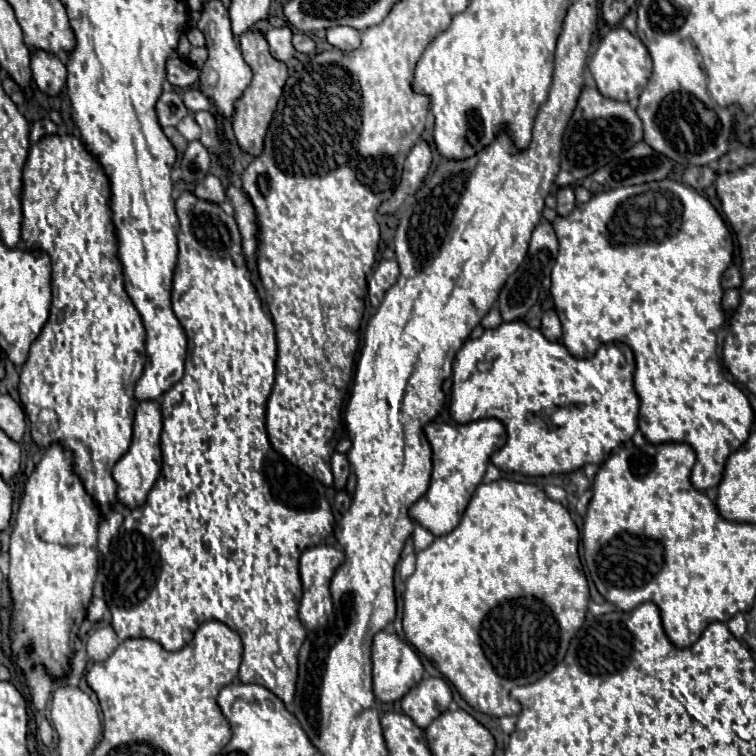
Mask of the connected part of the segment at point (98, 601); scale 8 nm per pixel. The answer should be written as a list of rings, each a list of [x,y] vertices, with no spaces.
[[[93,598],[93,600],[91,600],[91,604],[89,604],[89,610],[87,610],[87,620],[89,620],[91,624],[101,622],[101,620],[103,620],[105,610],[107,610],[105,600],[103,600],[103,598]]]

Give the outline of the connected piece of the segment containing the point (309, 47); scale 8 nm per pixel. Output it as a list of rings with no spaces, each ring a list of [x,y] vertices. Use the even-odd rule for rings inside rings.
[[[299,32],[293,36],[293,46],[301,54],[311,54],[315,50],[315,42],[307,34],[299,34]]]

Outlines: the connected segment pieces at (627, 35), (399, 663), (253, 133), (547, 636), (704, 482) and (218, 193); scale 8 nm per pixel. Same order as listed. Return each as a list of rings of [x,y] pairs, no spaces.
[[[617,26],[617,28],[611,28],[609,34],[601,40],[597,52],[593,54],[593,58],[589,62],[589,70],[603,96],[613,98],[613,100],[633,102],[641,96],[641,92],[653,72],[653,62],[651,62],[651,56],[647,52],[645,44],[637,36],[633,36],[629,30]]]
[[[379,632],[373,638],[373,690],[381,702],[397,702],[409,688],[417,686],[423,678],[423,664],[413,648],[397,634]]]
[[[249,30],[239,38],[239,42],[241,42],[243,60],[249,64],[249,68],[253,72],[253,80],[251,80],[249,88],[243,92],[241,100],[237,102],[237,110],[235,110],[235,116],[233,116],[233,132],[235,132],[235,138],[239,142],[239,148],[245,154],[257,158],[263,152],[265,132],[269,128],[269,122],[273,118],[277,100],[281,98],[283,86],[285,86],[285,80],[287,80],[287,66],[283,62],[275,60],[269,54],[269,46],[267,46],[265,38],[259,32]]]
[[[499,478],[495,482],[483,482],[477,486],[463,514],[461,524],[451,534],[435,538],[435,542],[429,548],[417,552],[417,566],[415,572],[405,580],[403,600],[405,600],[405,608],[403,608],[405,638],[435,664],[435,668],[459,690],[463,700],[489,716],[517,716],[521,712],[521,704],[517,704],[517,700],[511,700],[509,696],[511,688],[519,684],[531,684],[541,676],[545,676],[547,672],[551,672],[565,658],[571,638],[585,622],[587,604],[589,604],[589,584],[581,570],[581,560],[579,560],[579,530],[571,520],[569,510],[563,504],[547,498],[547,494],[533,484],[523,484],[507,478]]]
[[[669,178],[661,180],[661,182],[653,182],[651,186],[641,184],[641,186],[627,186],[627,188],[617,188],[617,190],[595,194],[589,202],[577,204],[575,210],[567,218],[557,216],[555,222],[553,222],[553,228],[555,228],[557,238],[559,238],[559,256],[557,256],[557,262],[555,262],[553,272],[551,272],[551,296],[553,296],[555,308],[557,308],[559,320],[563,324],[563,344],[577,358],[591,358],[597,352],[597,348],[601,346],[601,342],[623,342],[623,344],[627,344],[633,350],[635,364],[637,364],[637,368],[635,368],[635,392],[641,400],[639,430],[643,432],[643,436],[651,444],[685,442],[685,444],[693,446],[693,450],[697,454],[697,462],[695,462],[693,474],[691,474],[693,486],[697,490],[707,490],[707,488],[717,486],[721,482],[721,476],[723,476],[723,470],[725,470],[725,460],[729,458],[729,452],[737,452],[737,448],[741,448],[741,444],[745,444],[745,440],[749,438],[749,432],[751,432],[753,418],[755,418],[753,408],[749,404],[749,398],[733,382],[725,380],[725,376],[721,372],[719,356],[717,356],[717,330],[725,322],[723,298],[721,298],[723,296],[721,276],[733,260],[733,236],[731,236],[729,228],[725,226],[725,222],[721,220],[721,216],[717,214],[717,210],[711,206],[711,202],[707,198],[697,194],[693,188],[689,188],[689,186],[685,186],[677,180],[669,180]]]
[[[209,174],[201,184],[197,184],[195,196],[201,198],[201,200],[209,200],[213,204],[223,204],[225,198],[227,198],[221,180],[217,176],[213,176],[213,174]]]

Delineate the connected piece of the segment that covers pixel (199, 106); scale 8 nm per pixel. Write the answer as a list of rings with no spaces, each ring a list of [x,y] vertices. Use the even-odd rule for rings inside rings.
[[[185,90],[183,94],[183,104],[187,106],[187,110],[191,112],[199,112],[199,110],[209,110],[211,102],[199,92],[199,90]]]

